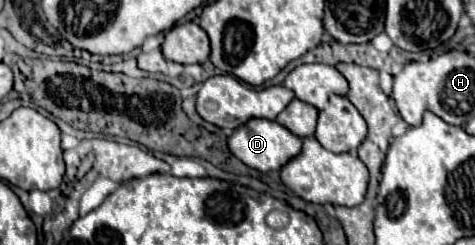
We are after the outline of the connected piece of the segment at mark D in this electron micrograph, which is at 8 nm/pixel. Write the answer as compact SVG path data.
M251 119L243 127L235 129L233 135L229 137L229 149L231 153L241 159L245 165L269 173L269 171L279 171L283 165L287 165L291 159L295 159L301 153L303 141L295 137L289 129L283 129L277 121L267 121L267 119Z

